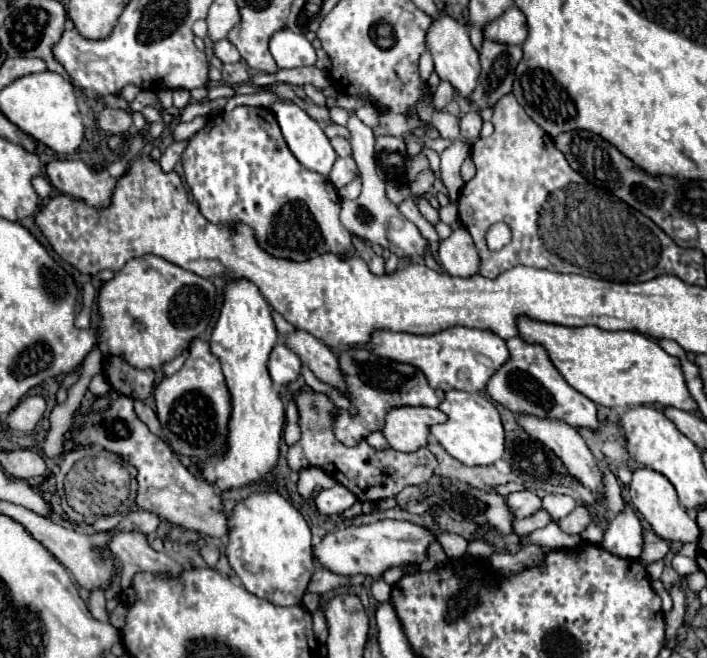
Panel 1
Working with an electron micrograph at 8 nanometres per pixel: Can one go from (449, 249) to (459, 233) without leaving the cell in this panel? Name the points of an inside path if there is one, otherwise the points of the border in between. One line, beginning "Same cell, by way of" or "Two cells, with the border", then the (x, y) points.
Same cell, by way of (458, 242)

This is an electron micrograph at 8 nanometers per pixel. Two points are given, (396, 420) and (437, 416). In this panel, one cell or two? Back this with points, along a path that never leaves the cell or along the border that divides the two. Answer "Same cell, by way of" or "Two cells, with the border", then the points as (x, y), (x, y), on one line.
Same cell, by way of (432, 412)

